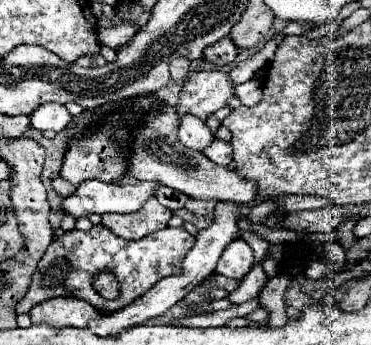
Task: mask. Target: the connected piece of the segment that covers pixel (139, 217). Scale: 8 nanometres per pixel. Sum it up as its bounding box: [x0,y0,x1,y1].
[102,198,172,240]

